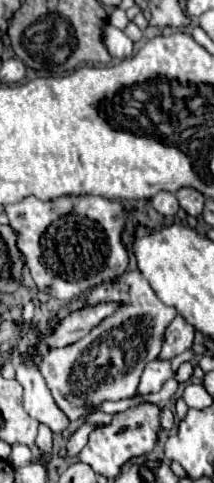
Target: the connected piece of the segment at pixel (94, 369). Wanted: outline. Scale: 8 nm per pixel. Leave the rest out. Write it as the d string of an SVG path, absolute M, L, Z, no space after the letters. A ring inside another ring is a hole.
M127 271L117 281L103 283L91 289L91 295L87 299L71 301L63 311L57 313L51 325L55 327L55 321L71 313L71 309L81 309L83 305L99 301L119 301L121 307L115 311L115 315L107 317L75 345L49 349L47 353L43 353L41 363L37 365L57 407L69 417L69 421L91 413L91 407L99 405L101 401L135 397L143 367L159 355L159 349L163 345L163 329L167 329L167 325L177 315L175 309L159 301L159 297L153 293L151 285L139 271Z

